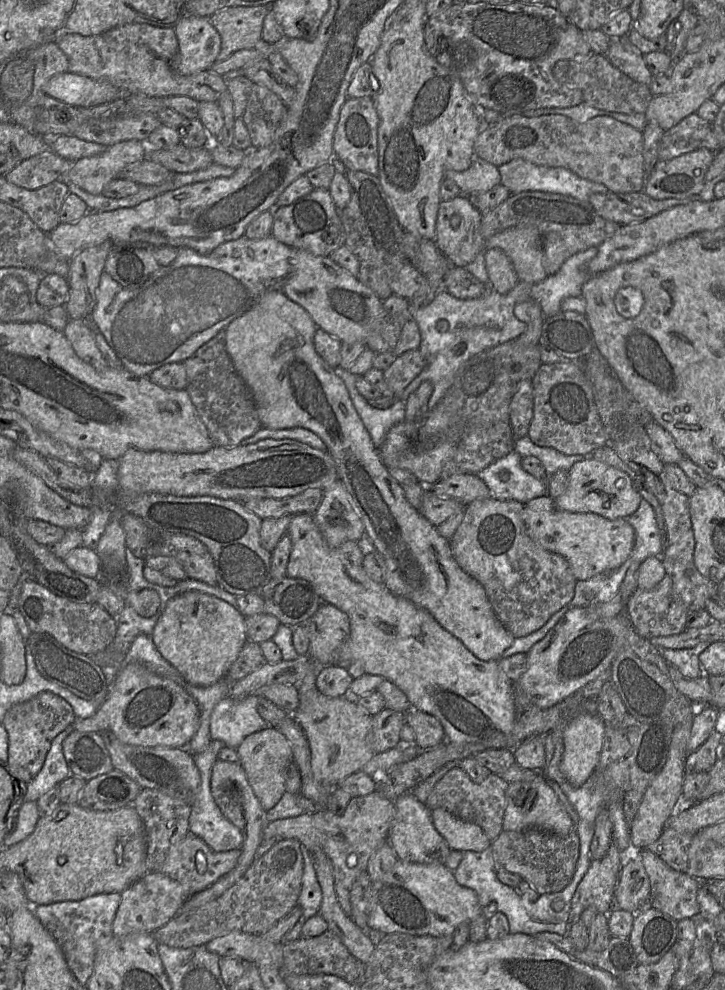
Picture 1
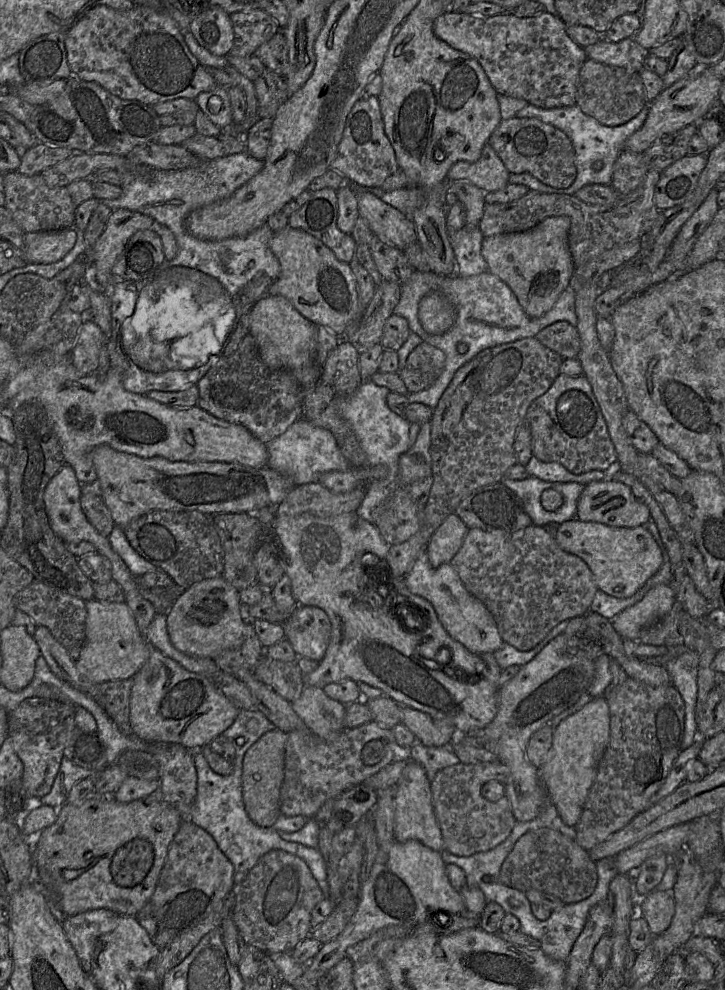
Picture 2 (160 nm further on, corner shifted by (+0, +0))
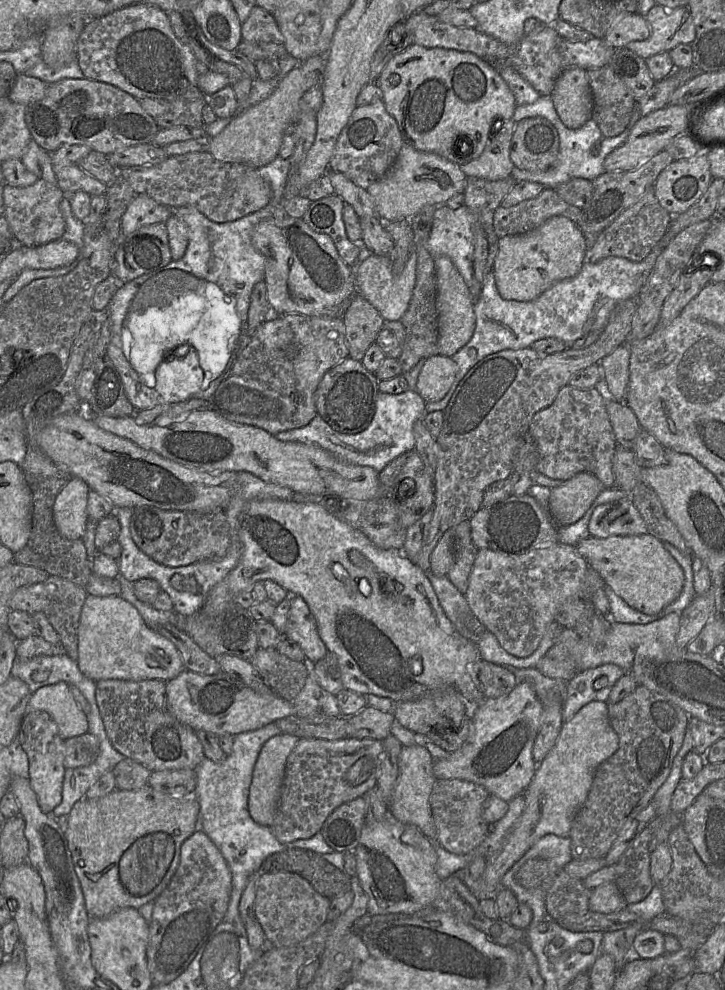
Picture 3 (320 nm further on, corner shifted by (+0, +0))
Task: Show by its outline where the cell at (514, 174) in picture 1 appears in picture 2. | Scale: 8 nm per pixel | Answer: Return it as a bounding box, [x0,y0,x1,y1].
[509,104,649,195]

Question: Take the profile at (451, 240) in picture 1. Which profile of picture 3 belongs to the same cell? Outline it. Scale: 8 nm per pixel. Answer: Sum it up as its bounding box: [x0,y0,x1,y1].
[464,176,516,211]

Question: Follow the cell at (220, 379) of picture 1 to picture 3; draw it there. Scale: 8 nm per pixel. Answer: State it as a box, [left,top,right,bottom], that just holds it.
[207,313,347,435]

